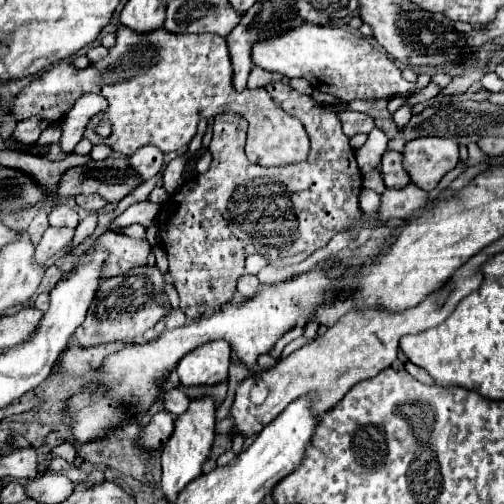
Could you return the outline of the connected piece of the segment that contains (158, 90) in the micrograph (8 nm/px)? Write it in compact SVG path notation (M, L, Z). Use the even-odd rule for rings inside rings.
M120 26L116 32L116 44L110 48L106 58L86 66L84 70L76 70L68 62L60 62L60 64L52 66L40 78L32 80L26 88L22 88L14 96L10 114L14 116L16 122L38 116L38 118L54 124L54 122L66 118L66 114L70 112L74 102L88 92L102 94L110 106L108 106L108 112L102 112L102 114L90 118L90 122L84 130L84 138L90 140L92 144L106 144L114 152L120 152L124 156L132 156L140 146L146 146L146 144L154 144L162 152L182 152L188 148L190 140L194 138L198 122L214 118L220 112L236 112L240 116L246 116L249 125L245 153L250 158L250 162L258 162L262 166L286 166L286 164L302 162L308 154L308 136L304 132L304 126L300 124L300 120L286 114L270 98L270 94L266 90L262 90L262 88L248 90L246 88L242 92L236 92L232 88L232 70L230 70L230 56L226 50L226 42L222 36L216 36L216 34L176 36L176 34L166 32L164 28L148 32L148 34L136 34L130 28ZM104 118L108 118L112 124L112 136L108 136L108 138L100 138L94 132L96 124Z

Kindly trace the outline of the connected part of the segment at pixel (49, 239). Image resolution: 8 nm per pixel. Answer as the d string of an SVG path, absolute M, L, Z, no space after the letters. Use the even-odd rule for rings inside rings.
M48 228L40 240L40 244L36 246L36 254L34 258L44 264L48 258L52 258L58 250L62 250L64 246L70 244L74 232L70 228Z

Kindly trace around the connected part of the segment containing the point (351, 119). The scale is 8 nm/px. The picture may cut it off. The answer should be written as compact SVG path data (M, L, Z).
M344 110L344 112L338 112L338 118L342 120L344 134L348 134L348 136L354 136L358 132L370 134L372 128L374 128L374 120L368 114L362 114L362 112Z

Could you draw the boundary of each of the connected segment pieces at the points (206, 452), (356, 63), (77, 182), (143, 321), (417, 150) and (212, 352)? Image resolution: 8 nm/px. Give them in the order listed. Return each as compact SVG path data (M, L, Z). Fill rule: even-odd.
M210 396L194 398L188 404L188 410L180 414L174 422L174 432L168 442L162 446L162 490L166 500L174 502L178 492L192 480L202 474L202 464L210 456L210 448L214 442L214 412L216 404Z
M304 22L284 34L260 40L252 46L252 60L268 72L278 72L286 78L304 78L316 90L334 94L348 102L354 98L392 98L400 92L412 92L414 84L404 80L396 62L376 50L364 36L356 36L344 28L316 26Z
M106 158L70 168L62 174L58 196L100 194L108 202L120 202L144 180L130 166L130 158Z
M138 266L124 276L104 278L100 282L98 294L86 314L86 320L76 328L74 338L82 346L94 346L112 340L130 340L142 336L158 320L170 312L170 302L164 294L164 278L158 266Z
M416 138L406 142L402 152L404 170L410 174L410 182L430 192L438 186L444 174L458 164L458 144L448 138Z
M216 340L188 352L178 362L176 372L182 386L210 386L228 378L228 364L230 344L226 340Z

